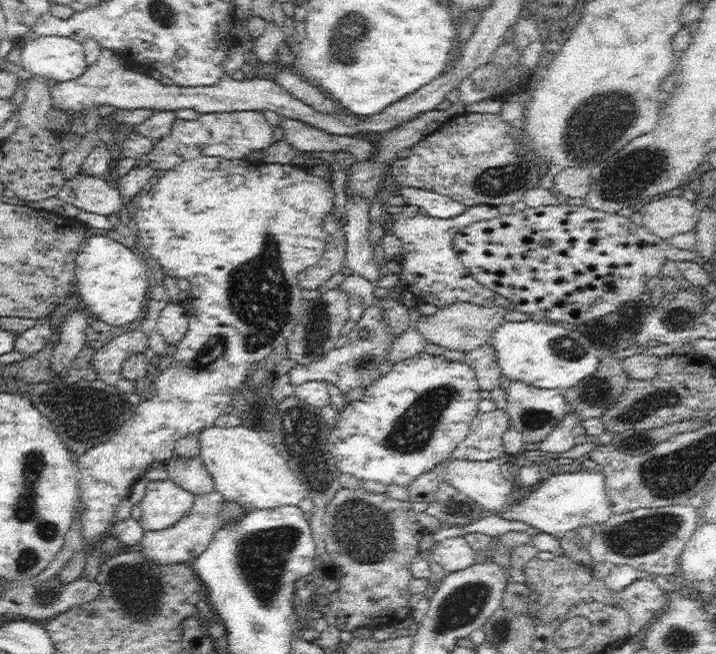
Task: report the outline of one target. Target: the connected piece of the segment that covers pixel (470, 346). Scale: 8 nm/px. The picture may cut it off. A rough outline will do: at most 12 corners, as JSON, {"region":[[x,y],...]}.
{"region":[[456,302],[414,328],[434,344],[468,353],[490,341],[509,312]]}

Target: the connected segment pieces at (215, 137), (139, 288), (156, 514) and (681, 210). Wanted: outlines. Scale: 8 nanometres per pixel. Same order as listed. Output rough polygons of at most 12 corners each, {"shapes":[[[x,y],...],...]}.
{"shapes":[[[262,111],[176,119],[152,170],[200,156],[242,159],[274,142]],[[87,238],[77,294],[92,318],[129,326],[145,311],[144,262],[118,240]],[[170,478],[149,481],[141,507],[145,531],[170,528],[195,496]],[[681,196],[644,205],[641,224],[669,239],[695,230],[699,212]]]}

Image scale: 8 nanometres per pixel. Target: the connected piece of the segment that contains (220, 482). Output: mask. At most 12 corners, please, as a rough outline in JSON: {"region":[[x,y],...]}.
{"region":[[212,425],[199,455],[225,502],[246,510],[312,497],[287,458],[252,430]]}

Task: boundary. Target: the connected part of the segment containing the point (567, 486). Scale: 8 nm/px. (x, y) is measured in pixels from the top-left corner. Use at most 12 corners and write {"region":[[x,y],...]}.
{"region":[[554,472],[498,516],[554,536],[613,515],[604,474]]}

